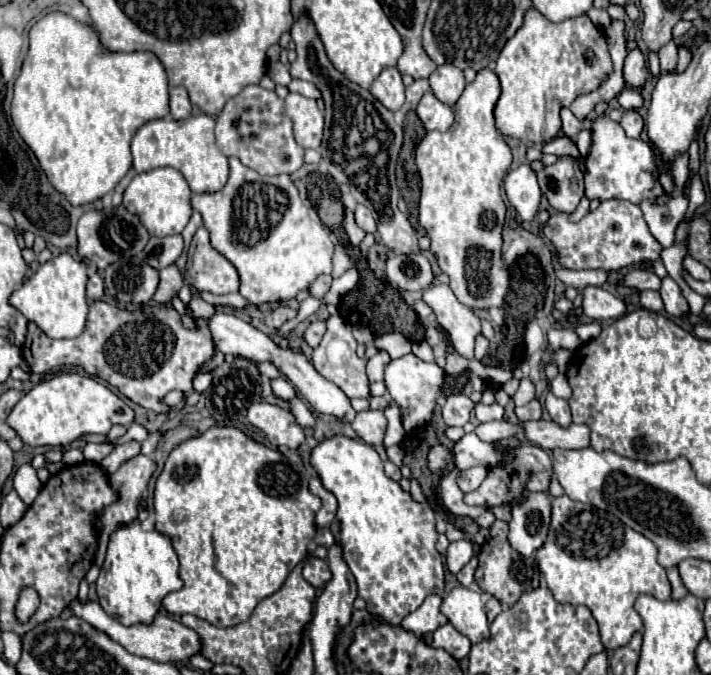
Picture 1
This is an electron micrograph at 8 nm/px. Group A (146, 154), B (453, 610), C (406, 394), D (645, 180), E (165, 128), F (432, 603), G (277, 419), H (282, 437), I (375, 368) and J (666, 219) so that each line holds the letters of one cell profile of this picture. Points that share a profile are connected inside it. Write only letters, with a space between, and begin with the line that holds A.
A E
B
C
D
F
G H
I
J

